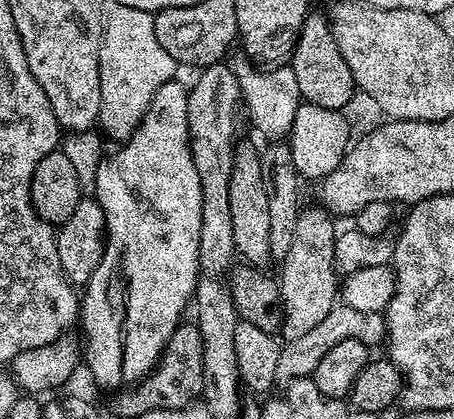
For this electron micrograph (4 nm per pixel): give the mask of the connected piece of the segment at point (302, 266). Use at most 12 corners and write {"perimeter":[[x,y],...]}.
{"perimeter":[[304,208],[277,273],[282,336],[337,304],[332,214]]}

